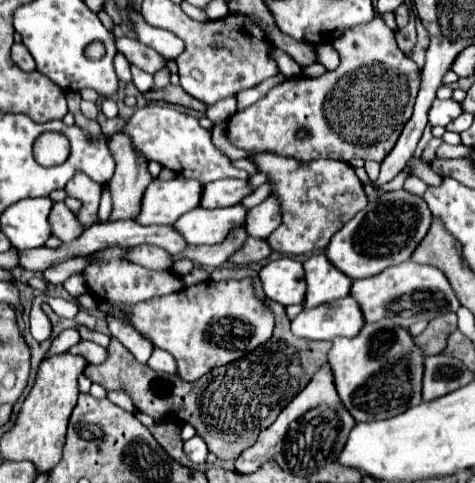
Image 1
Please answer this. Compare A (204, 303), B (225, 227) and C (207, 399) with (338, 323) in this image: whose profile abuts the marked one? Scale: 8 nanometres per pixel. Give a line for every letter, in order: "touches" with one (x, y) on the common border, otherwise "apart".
A: apart
B: apart
C: touches (306, 338)

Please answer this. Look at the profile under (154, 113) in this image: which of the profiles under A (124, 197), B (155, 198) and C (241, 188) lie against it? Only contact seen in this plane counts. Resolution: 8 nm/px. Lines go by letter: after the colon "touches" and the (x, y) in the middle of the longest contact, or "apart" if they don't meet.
A: touches (134, 146)
B: touches (194, 179)
C: touches (225, 178)

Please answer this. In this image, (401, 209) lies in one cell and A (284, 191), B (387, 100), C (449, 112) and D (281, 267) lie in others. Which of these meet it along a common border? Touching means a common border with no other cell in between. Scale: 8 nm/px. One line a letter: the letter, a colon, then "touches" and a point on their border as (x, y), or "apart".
A: touches (344, 224)
B: apart
C: apart
D: apart

